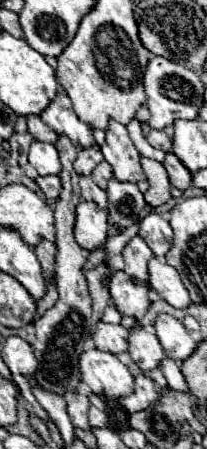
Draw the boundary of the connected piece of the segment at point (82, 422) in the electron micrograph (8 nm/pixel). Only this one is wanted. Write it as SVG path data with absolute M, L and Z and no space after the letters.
M71 394L67 398L67 412L71 416L73 426L83 428L83 430L89 430L87 410L89 410L89 398L85 394Z

